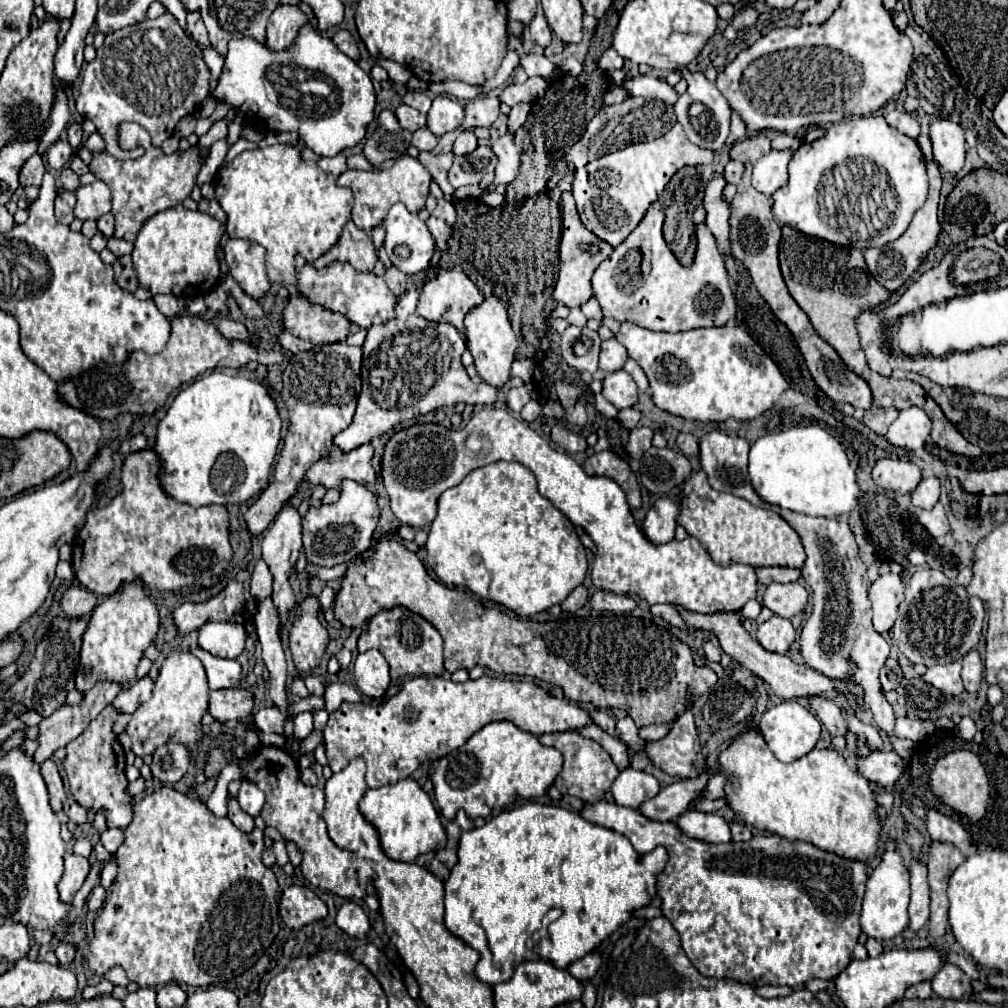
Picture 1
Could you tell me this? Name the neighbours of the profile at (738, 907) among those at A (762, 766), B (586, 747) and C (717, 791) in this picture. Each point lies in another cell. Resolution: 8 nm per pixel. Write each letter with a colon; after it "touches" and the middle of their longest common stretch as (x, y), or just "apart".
A: touches (818, 848)
B: touches (593, 802)
C: apart

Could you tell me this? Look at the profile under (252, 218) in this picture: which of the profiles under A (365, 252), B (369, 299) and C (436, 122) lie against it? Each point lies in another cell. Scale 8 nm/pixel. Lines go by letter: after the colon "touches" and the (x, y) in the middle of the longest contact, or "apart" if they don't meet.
A: touches (334, 245)
B: touches (296, 267)
C: apart

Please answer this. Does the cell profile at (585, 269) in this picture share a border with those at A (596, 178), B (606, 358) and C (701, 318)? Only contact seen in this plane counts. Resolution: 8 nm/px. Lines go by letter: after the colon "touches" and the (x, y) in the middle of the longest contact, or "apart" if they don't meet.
A: touches (598, 237)
B: apart
C: touches (596, 269)

